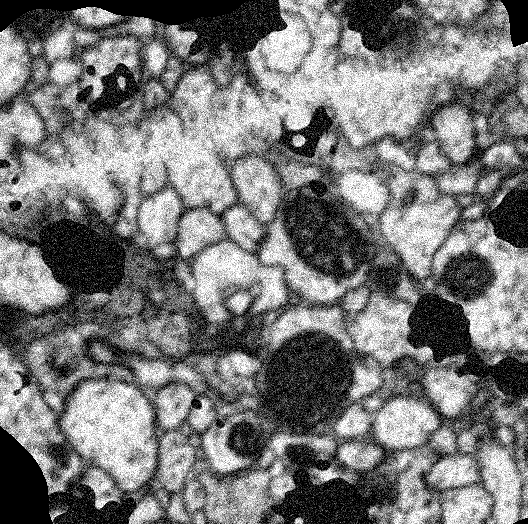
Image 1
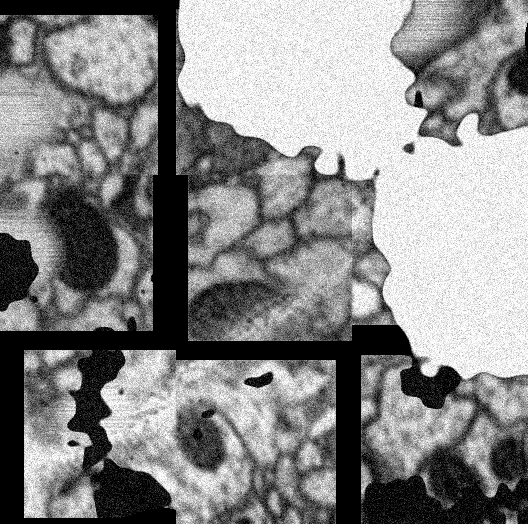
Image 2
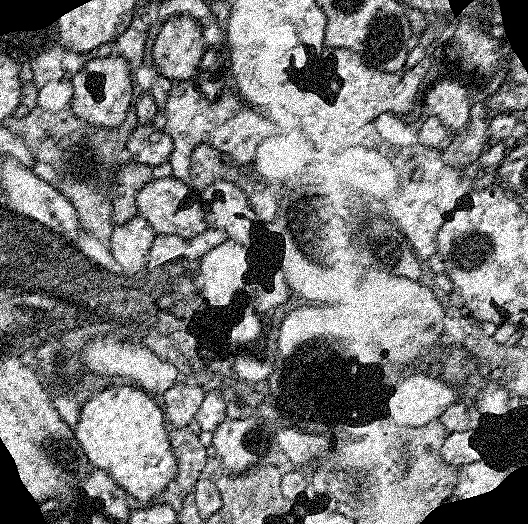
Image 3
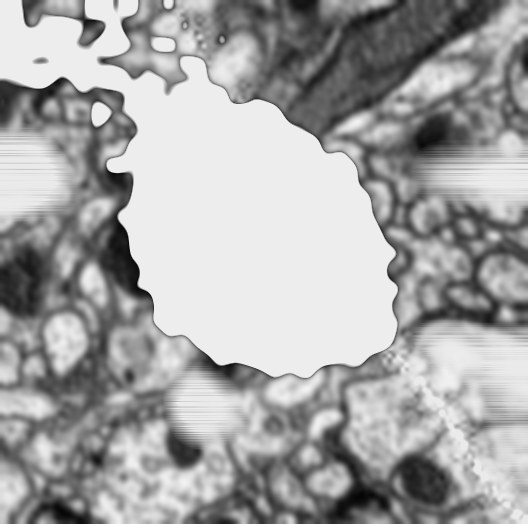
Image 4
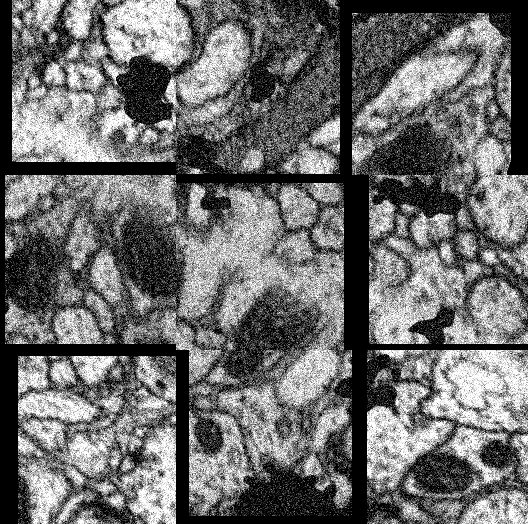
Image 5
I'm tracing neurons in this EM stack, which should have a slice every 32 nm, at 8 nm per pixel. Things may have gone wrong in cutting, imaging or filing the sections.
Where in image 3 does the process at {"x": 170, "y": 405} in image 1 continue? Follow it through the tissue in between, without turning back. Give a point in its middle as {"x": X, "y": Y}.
{"x": 183, "y": 402}

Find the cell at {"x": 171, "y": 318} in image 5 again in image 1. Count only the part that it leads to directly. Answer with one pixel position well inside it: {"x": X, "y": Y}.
{"x": 392, "y": 329}

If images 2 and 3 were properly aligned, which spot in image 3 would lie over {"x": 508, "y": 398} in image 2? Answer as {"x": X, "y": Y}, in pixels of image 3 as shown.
{"x": 309, "y": 27}

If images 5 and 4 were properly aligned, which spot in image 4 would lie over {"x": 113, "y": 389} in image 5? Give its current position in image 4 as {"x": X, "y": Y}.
{"x": 81, "y": 382}

